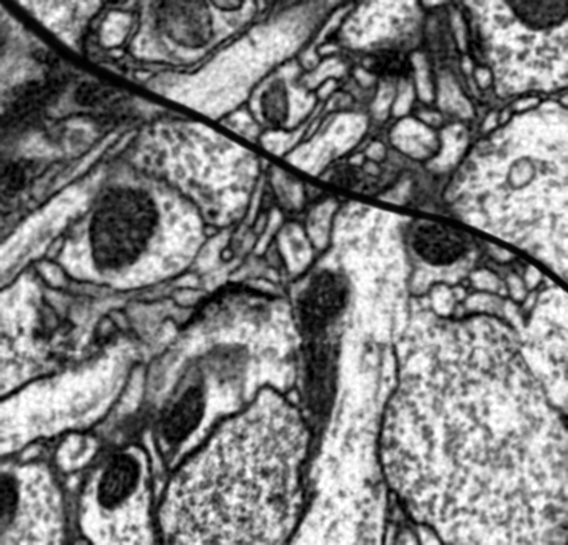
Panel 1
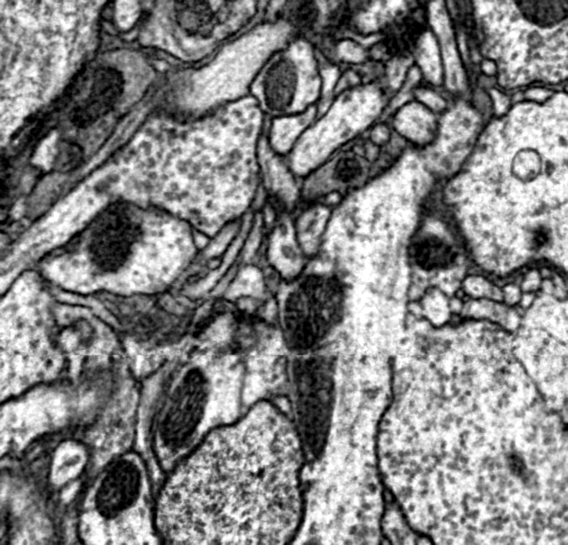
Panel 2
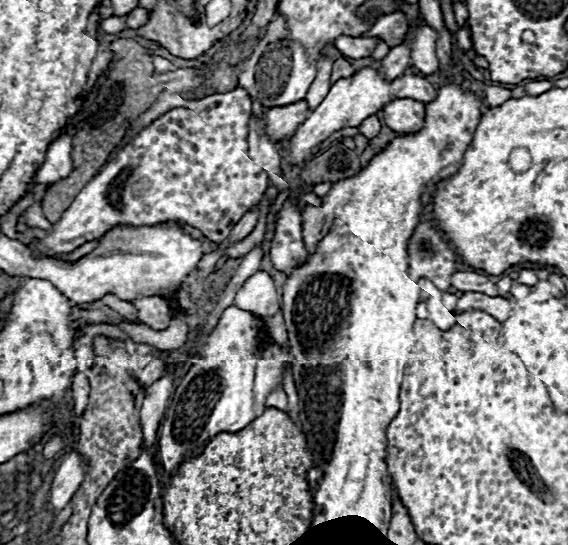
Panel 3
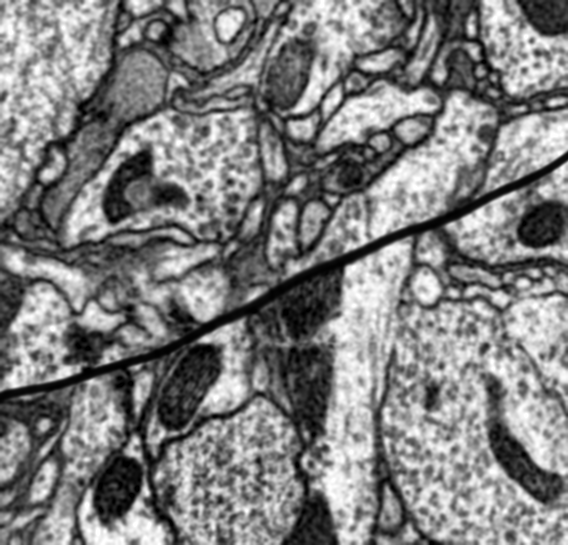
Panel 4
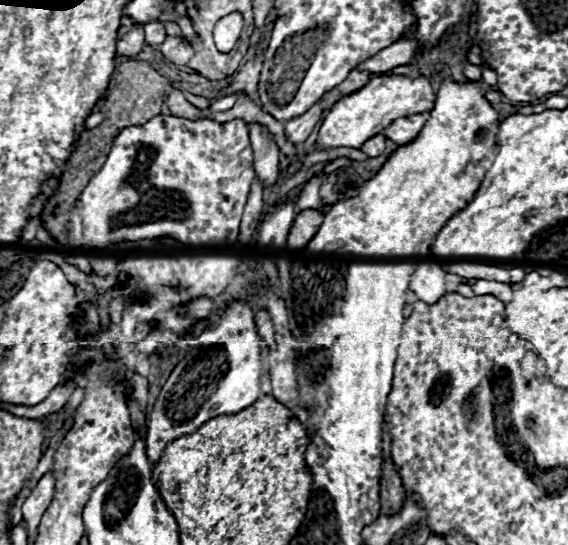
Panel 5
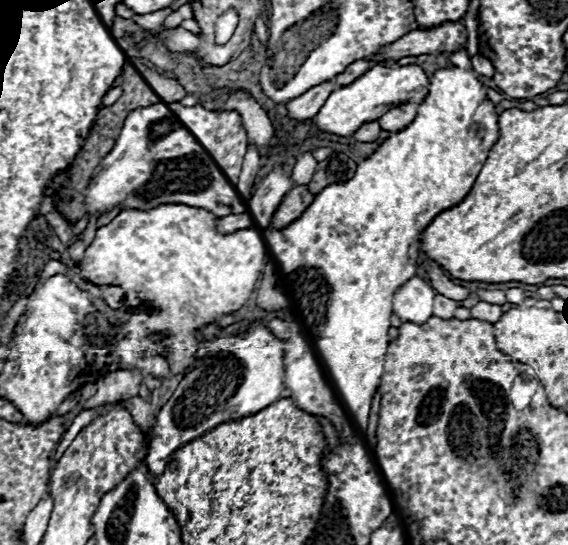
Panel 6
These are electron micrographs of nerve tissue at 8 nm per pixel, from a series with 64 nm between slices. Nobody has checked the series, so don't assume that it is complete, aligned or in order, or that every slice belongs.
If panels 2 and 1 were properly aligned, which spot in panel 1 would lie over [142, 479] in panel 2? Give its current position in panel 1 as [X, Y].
[145, 474]

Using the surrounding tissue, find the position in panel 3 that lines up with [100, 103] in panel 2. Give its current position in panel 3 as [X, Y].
[108, 108]

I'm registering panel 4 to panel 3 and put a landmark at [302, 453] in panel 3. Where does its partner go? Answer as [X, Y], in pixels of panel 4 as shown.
[291, 440]

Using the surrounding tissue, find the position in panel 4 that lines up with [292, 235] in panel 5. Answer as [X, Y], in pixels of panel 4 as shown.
[298, 223]

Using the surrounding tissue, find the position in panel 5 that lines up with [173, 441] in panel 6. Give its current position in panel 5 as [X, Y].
[167, 435]

